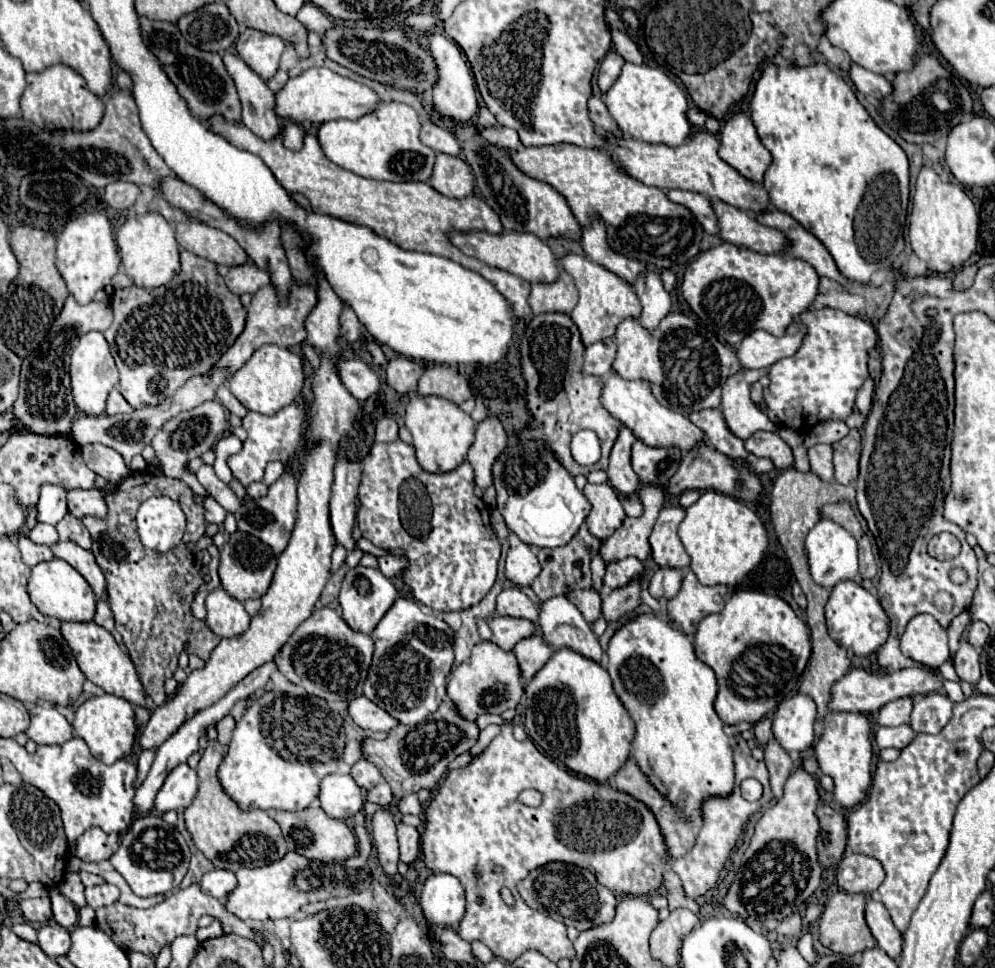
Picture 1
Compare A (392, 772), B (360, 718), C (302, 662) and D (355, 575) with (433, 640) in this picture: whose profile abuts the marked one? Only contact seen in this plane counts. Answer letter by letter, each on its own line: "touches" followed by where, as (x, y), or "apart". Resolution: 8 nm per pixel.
A: touches (425, 718)
B: touches (381, 707)
C: touches (370, 663)
D: touches (383, 614)

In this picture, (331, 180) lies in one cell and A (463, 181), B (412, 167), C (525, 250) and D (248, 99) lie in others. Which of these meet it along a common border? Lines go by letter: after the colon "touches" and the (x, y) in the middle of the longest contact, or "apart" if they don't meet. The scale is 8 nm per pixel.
A: touches (446, 195)
B: touches (357, 173)
C: touches (479, 259)
D: touches (257, 134)

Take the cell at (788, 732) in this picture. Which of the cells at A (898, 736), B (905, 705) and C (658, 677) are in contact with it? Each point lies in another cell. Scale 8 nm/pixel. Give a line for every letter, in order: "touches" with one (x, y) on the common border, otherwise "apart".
A: apart
B: apart
C: apart

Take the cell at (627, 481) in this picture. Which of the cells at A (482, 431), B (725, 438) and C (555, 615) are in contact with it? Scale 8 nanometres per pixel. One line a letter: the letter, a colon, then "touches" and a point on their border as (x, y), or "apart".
A: apart
B: apart
C: apart

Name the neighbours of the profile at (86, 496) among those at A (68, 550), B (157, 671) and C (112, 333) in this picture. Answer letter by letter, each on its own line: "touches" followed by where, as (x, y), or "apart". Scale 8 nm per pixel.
A: apart
B: touches (99, 517)
C: apart

